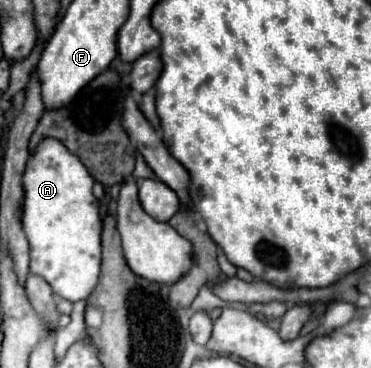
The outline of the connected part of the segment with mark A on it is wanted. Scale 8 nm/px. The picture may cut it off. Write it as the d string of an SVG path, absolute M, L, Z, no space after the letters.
M46 138L38 144L36 152L28 158L28 164L26 164L26 172L24 172L24 190L26 190L26 196L24 196L24 216L22 216L22 228L28 236L28 242L30 242L30 268L34 274L42 276L50 286L52 286L52 292L60 298L66 298L70 302L76 302L76 300L82 300L82 298L88 298L92 288L96 286L98 282L98 276L100 276L100 234L102 234L102 222L100 222L100 216L98 216L98 200L94 198L92 194L92 176L88 174L88 170L84 168L84 164L80 162L80 158L76 154L70 154L64 144L60 144L58 140L54 138Z

